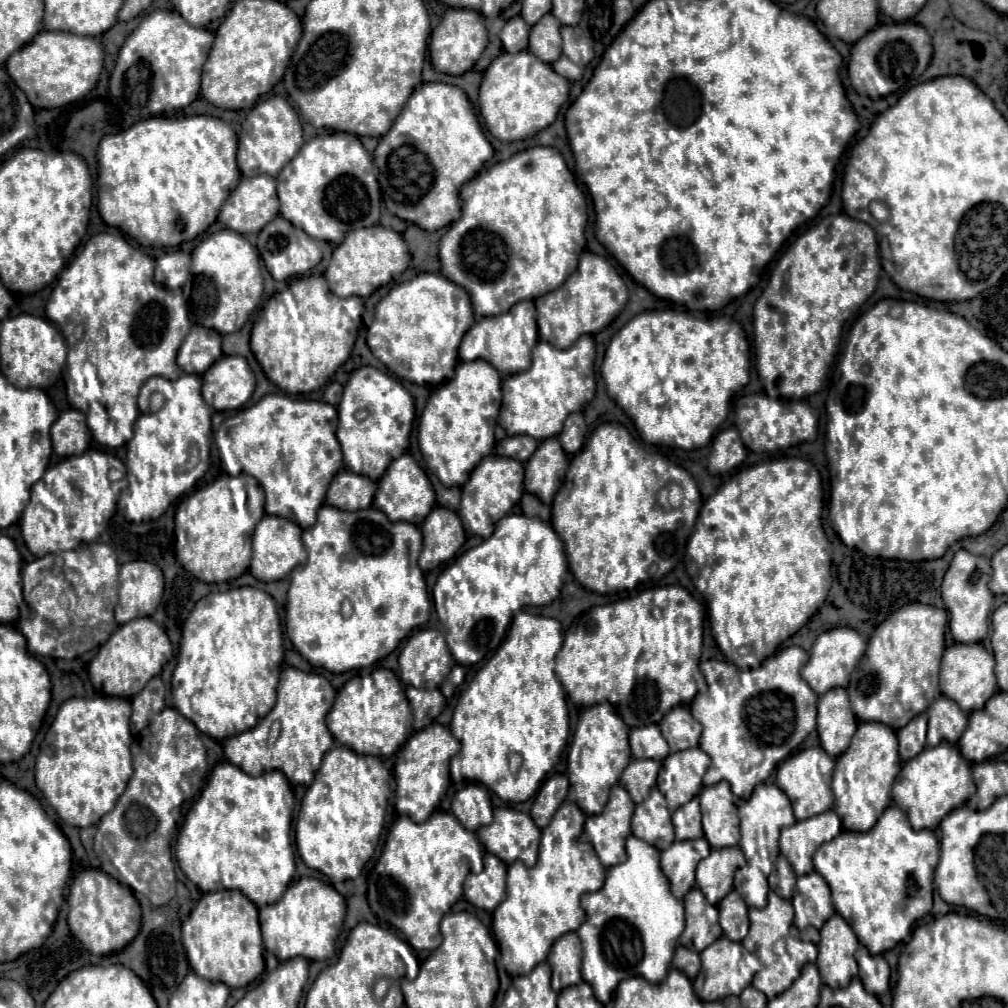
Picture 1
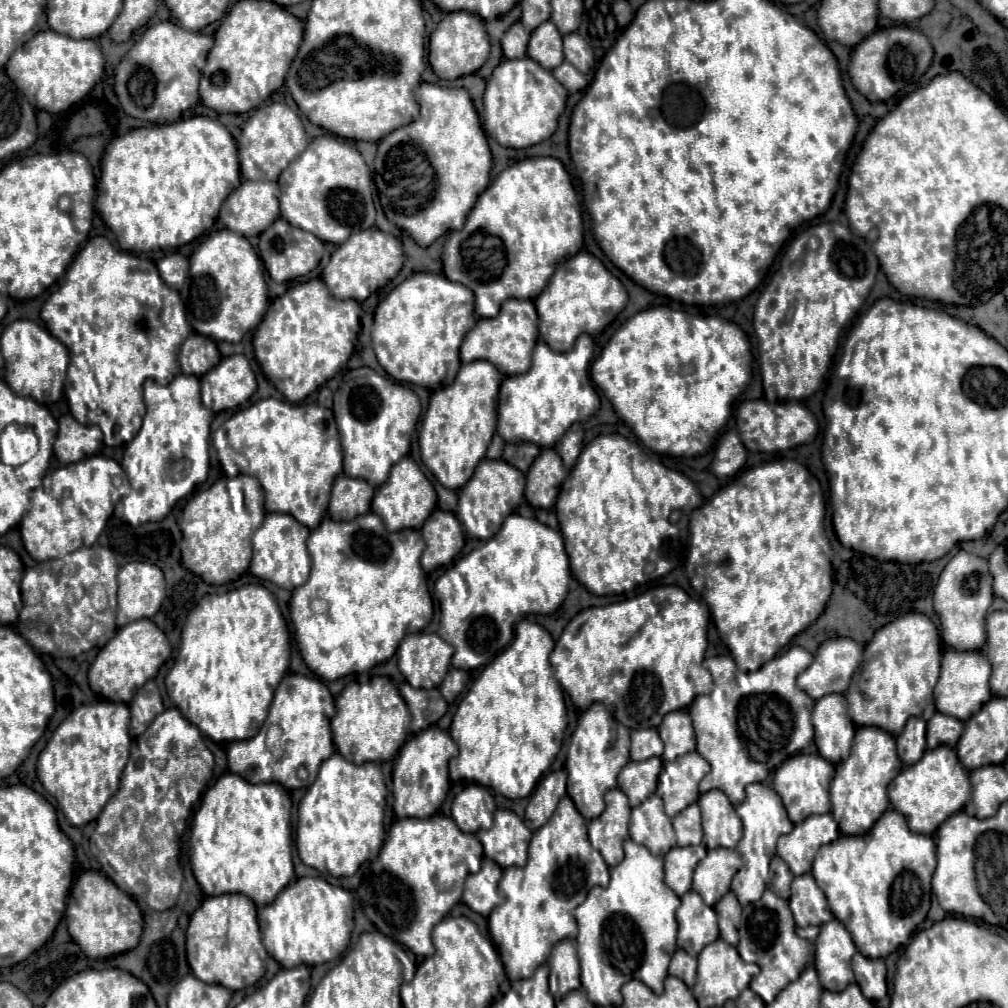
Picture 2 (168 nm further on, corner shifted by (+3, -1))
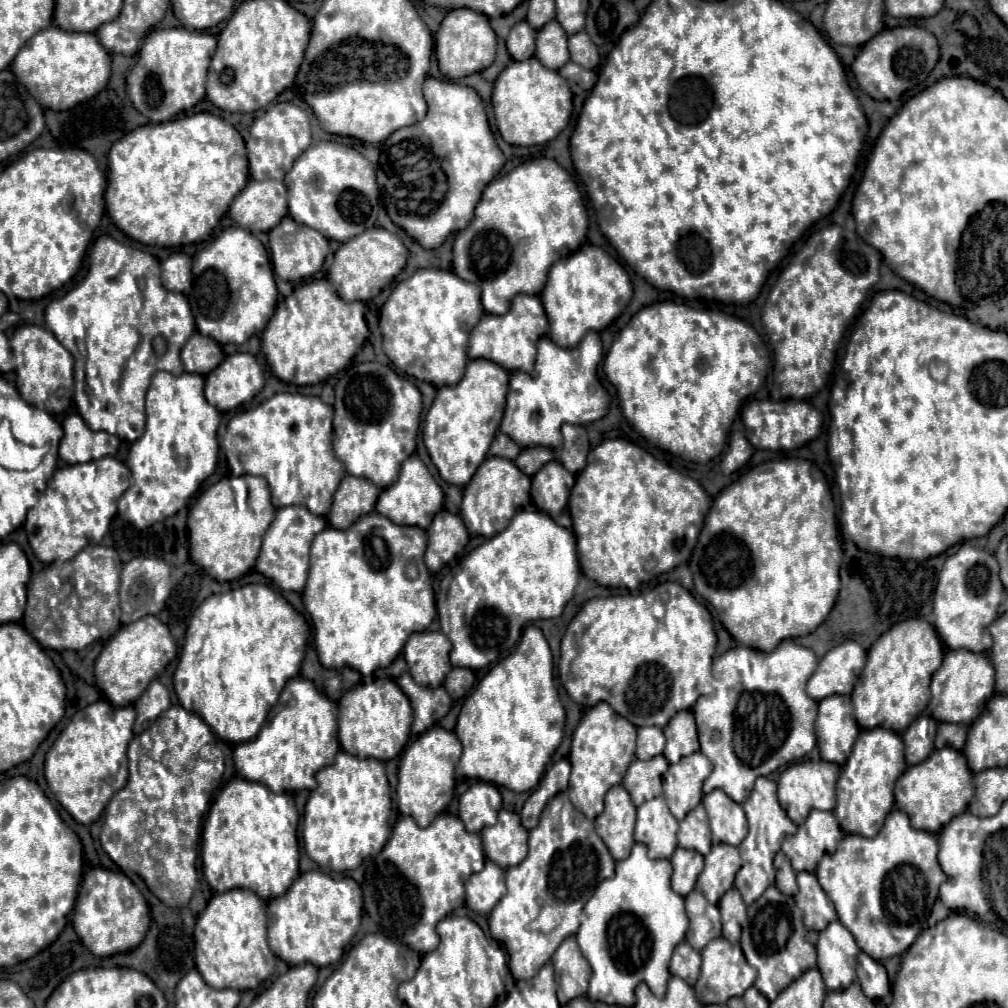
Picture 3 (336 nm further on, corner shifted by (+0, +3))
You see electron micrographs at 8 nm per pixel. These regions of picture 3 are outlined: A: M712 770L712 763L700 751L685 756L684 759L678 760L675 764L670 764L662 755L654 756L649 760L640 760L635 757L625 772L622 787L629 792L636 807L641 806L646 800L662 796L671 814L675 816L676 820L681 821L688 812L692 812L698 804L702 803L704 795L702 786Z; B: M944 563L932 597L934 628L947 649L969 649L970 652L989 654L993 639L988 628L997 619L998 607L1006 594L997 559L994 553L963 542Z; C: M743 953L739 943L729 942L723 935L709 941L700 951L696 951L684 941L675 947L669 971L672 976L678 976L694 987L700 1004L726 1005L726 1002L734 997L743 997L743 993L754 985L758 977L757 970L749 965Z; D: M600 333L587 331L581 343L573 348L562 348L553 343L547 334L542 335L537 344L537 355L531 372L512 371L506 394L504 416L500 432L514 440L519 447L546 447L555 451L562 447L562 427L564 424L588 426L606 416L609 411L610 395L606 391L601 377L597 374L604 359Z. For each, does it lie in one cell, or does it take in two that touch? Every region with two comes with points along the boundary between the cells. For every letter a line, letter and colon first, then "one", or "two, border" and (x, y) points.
A: two, border (670, 764), (664, 771), (661, 779), (662, 795)
B: one
C: two, border (700, 951), (699, 974), (694, 986)
D: one

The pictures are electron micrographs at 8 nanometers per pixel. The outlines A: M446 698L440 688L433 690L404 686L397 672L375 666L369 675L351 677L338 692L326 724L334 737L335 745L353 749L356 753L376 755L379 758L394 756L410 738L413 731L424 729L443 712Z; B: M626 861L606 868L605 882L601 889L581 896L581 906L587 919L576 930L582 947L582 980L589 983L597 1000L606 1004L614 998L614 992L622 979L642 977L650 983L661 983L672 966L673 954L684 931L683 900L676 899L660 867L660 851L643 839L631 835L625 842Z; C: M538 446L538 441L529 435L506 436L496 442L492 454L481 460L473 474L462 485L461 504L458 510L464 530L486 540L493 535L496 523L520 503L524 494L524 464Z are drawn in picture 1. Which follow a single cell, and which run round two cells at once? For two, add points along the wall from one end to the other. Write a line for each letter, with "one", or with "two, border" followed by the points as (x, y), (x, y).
A: two, border (405, 687), (405, 696), (413, 715), (413, 730)
B: one
C: two, border (493, 453), (514, 458), (524, 463)

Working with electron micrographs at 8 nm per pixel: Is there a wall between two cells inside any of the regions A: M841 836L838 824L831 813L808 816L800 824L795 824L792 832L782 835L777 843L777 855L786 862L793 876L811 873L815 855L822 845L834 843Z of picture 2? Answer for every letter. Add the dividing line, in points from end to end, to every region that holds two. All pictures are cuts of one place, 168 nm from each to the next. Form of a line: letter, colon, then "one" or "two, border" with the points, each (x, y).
A: one

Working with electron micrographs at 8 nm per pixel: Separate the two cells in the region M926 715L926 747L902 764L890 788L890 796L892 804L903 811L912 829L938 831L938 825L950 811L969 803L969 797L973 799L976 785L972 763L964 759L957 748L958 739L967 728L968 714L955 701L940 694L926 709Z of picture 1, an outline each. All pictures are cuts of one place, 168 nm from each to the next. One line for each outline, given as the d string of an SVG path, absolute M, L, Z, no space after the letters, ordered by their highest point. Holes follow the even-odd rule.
M940 694L926 709L926 715L926 746L933 747L941 741L958 744L958 739L967 728L968 714L965 714L955 701Z
M941 741L936 746L924 747L902 764L890 788L890 796L892 804L903 811L912 829L938 831L942 819L956 807L969 803L967 799L973 799L975 790L972 763L964 759L957 745Z

